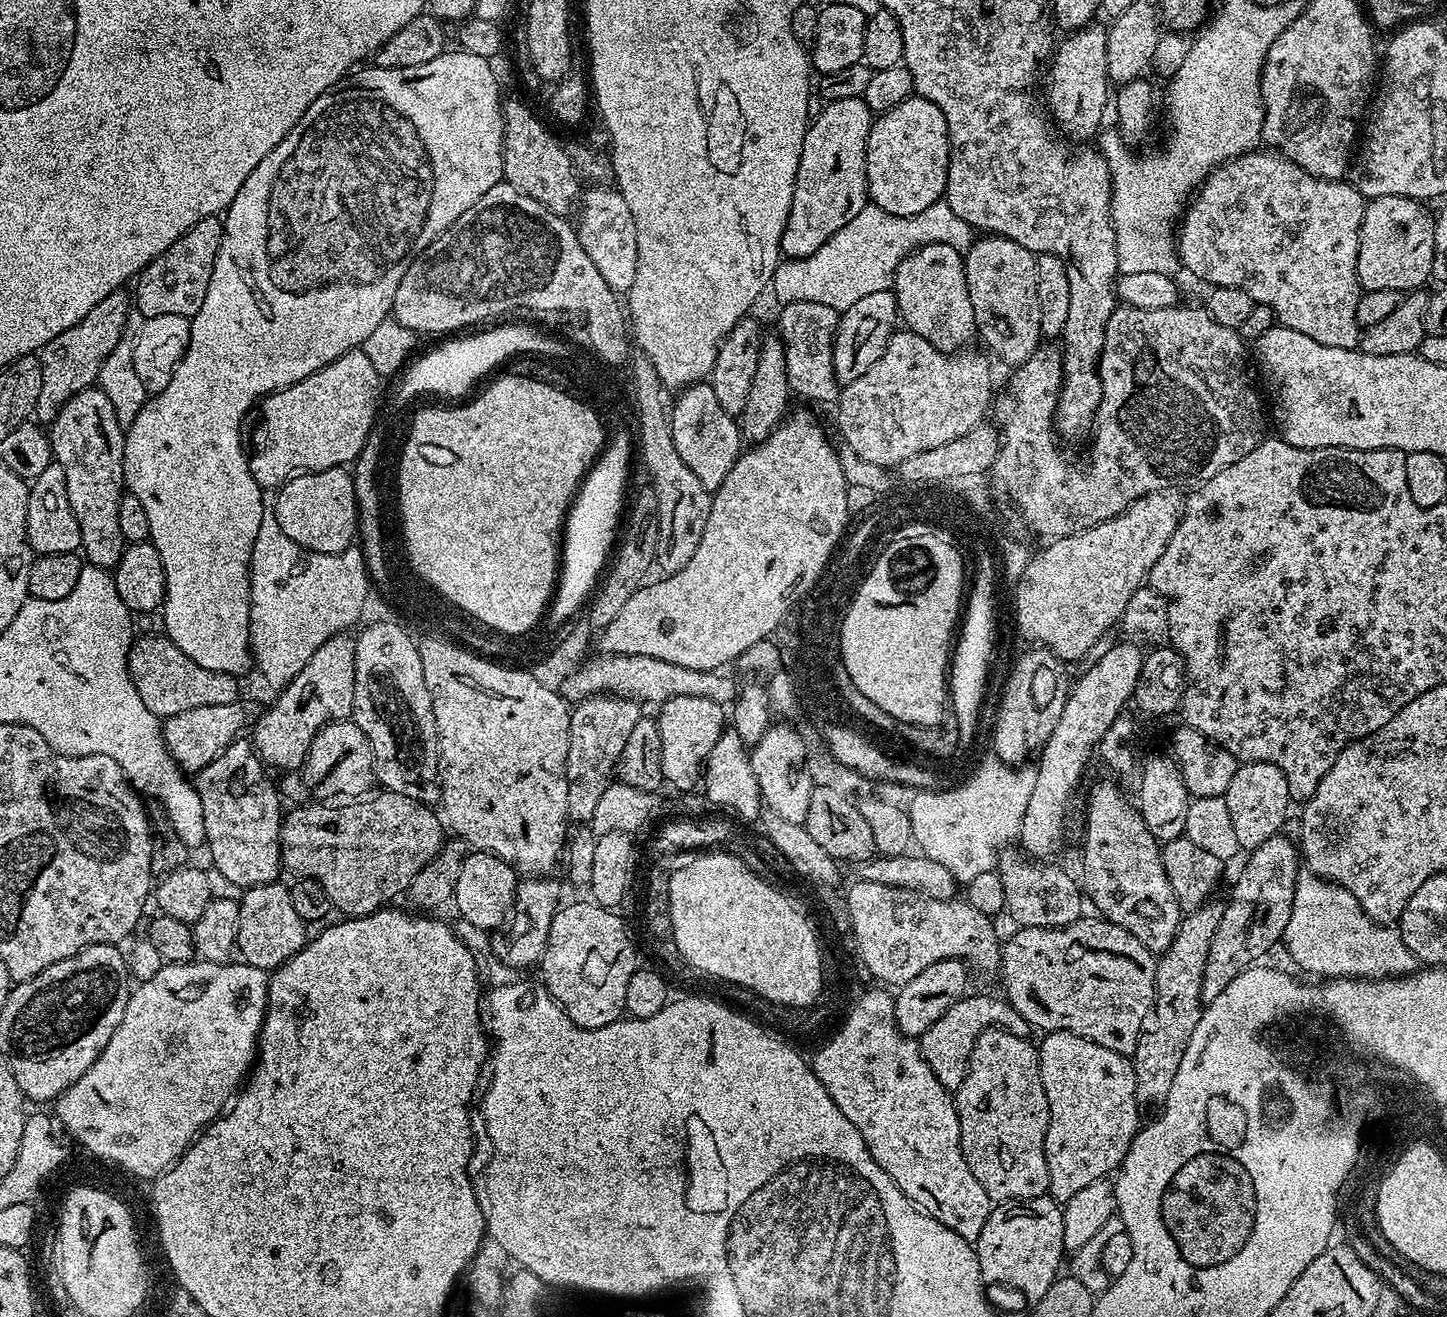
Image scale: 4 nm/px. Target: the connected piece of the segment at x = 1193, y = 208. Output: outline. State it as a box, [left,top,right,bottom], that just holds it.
[1176,150,1366,348]

